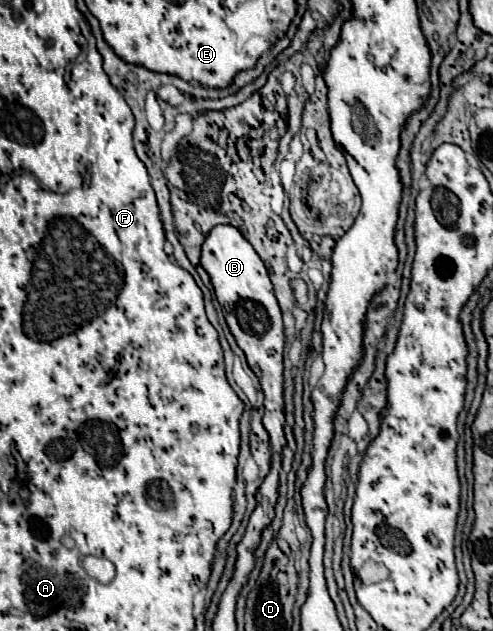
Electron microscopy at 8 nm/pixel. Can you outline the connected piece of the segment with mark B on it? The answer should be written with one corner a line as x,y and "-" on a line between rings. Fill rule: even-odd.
217,224
207,234
207,240
201,248
201,266
211,278
215,288
215,296
223,308
227,326
235,336
235,342
245,352
249,368
261,382
261,390
265,394
265,414
263,426
269,432
271,440
271,468
261,484
261,492
273,492
277,500
279,486
279,470
281,470
281,448
285,444
283,438
283,320
277,298
273,294
273,284
269,280
267,268
255,248
243,238
243,234
231,224

